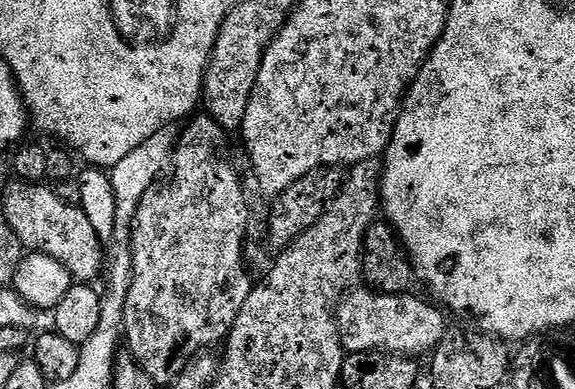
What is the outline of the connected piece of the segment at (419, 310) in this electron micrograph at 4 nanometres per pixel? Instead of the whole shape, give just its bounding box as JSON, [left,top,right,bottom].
[337,288,449,356]

